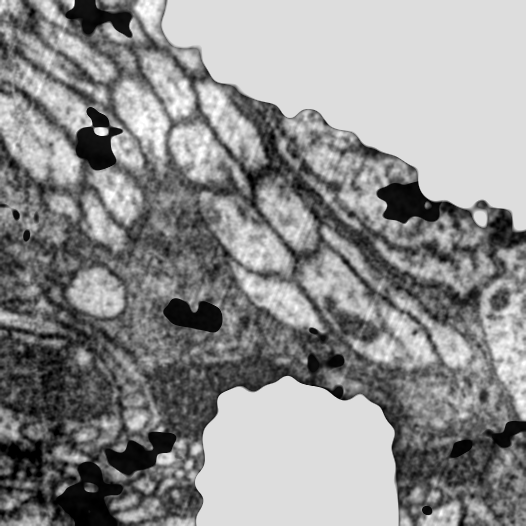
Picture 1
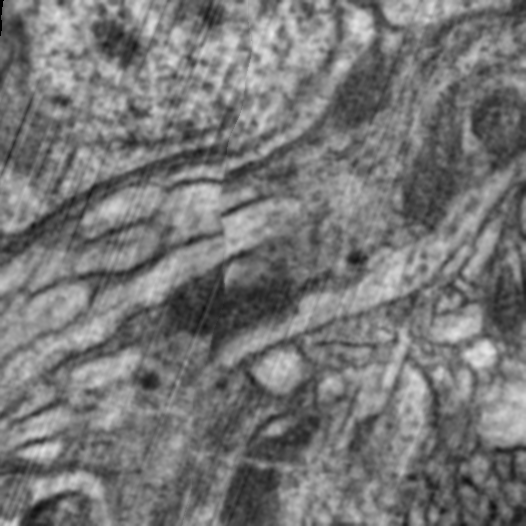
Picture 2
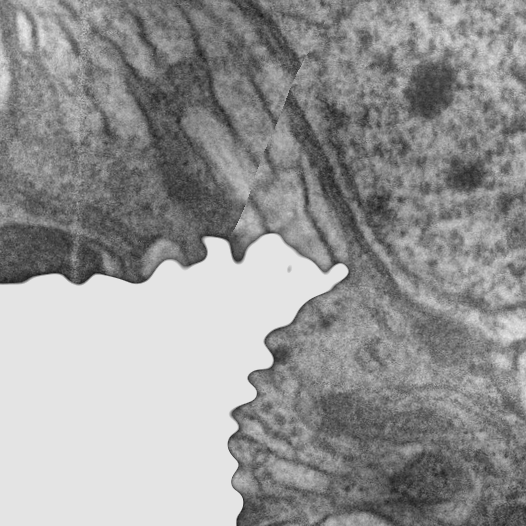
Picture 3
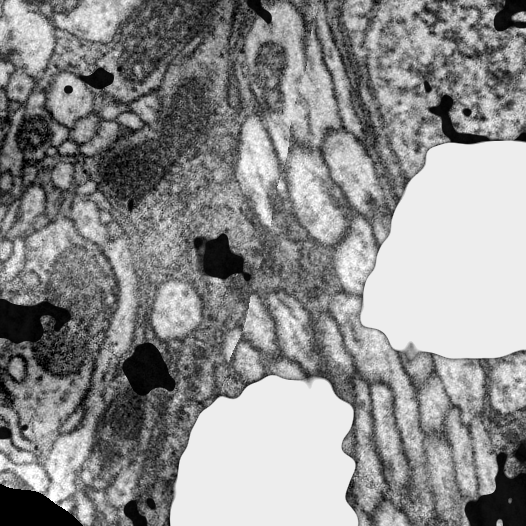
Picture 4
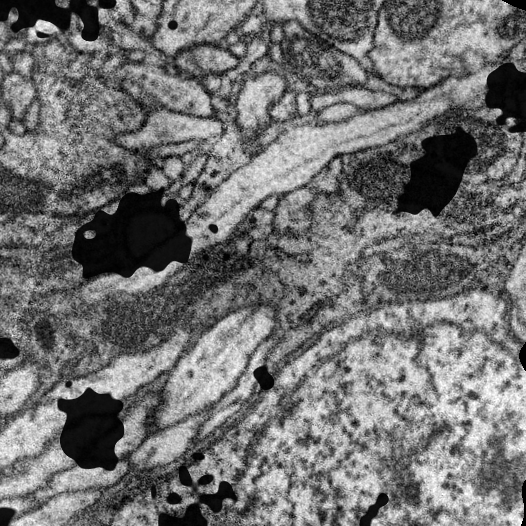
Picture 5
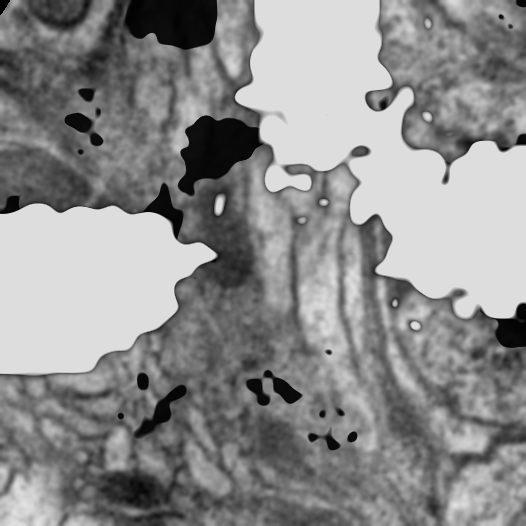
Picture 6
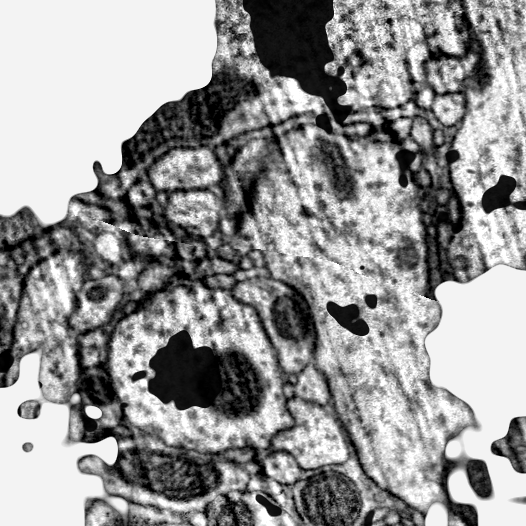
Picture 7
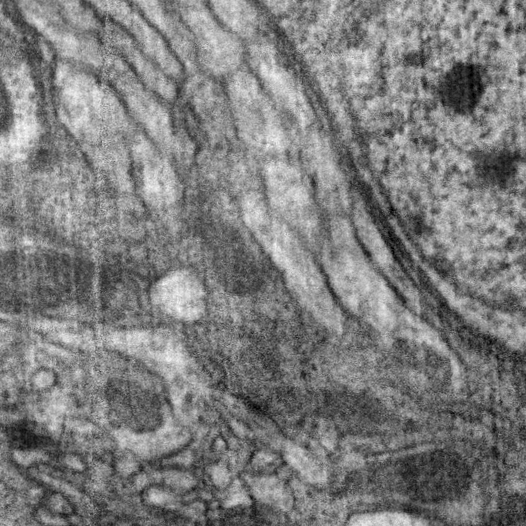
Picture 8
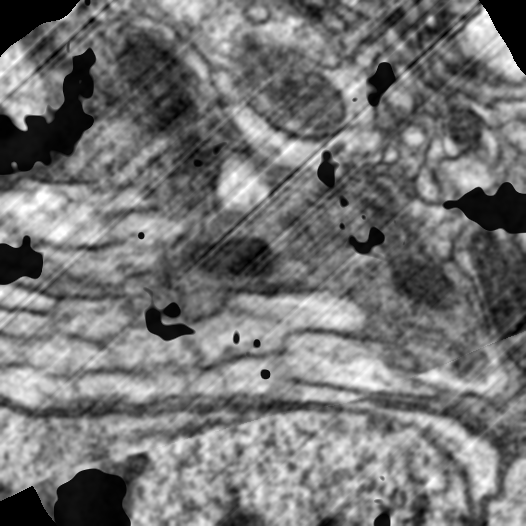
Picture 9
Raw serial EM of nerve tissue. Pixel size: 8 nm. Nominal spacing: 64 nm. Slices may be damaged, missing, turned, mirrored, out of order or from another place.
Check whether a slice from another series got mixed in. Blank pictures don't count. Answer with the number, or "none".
7

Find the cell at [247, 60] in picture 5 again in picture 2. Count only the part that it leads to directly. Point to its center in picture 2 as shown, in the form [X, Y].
[481, 355]

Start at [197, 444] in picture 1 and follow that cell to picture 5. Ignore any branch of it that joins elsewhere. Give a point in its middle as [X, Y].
[284, 109]

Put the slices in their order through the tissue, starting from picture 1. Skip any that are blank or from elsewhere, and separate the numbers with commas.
1, 4, 9, 8, 6, 3, 2, 5

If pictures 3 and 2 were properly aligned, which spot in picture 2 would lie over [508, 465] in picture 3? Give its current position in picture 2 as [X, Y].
[497, 49]

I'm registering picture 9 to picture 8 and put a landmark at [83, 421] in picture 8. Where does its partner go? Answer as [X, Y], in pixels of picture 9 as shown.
[302, 50]

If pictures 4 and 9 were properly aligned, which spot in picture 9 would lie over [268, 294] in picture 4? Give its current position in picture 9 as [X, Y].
[190, 246]

